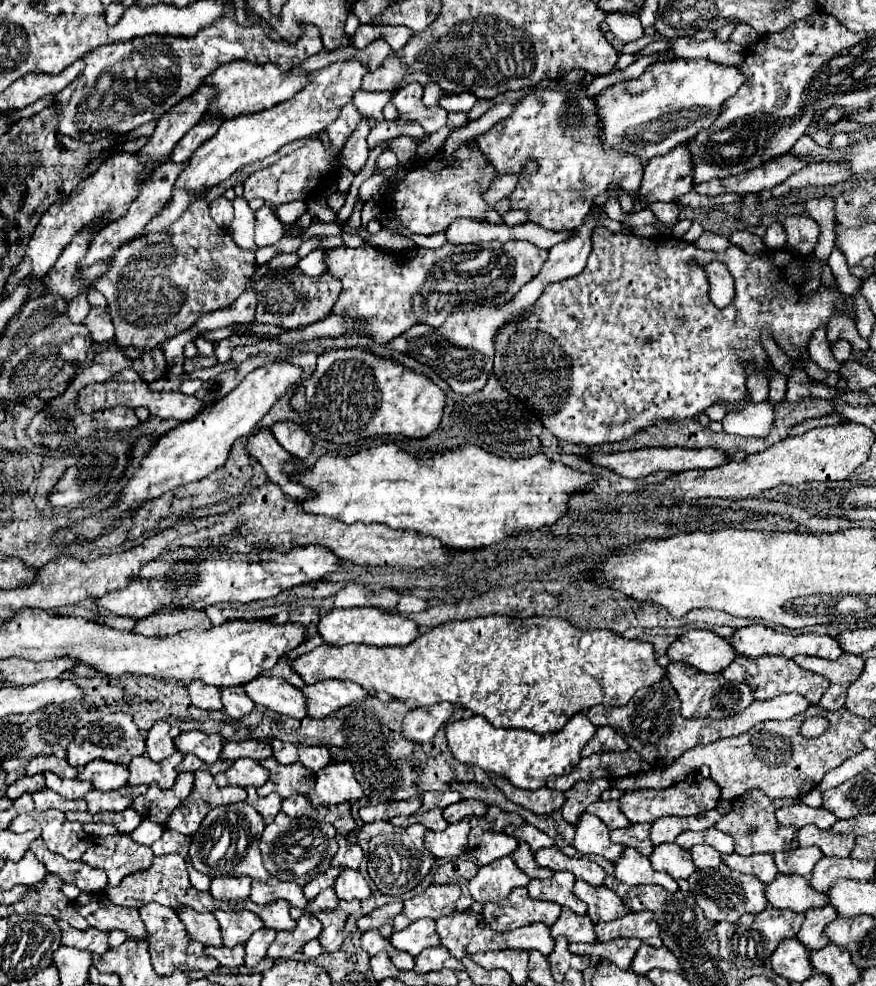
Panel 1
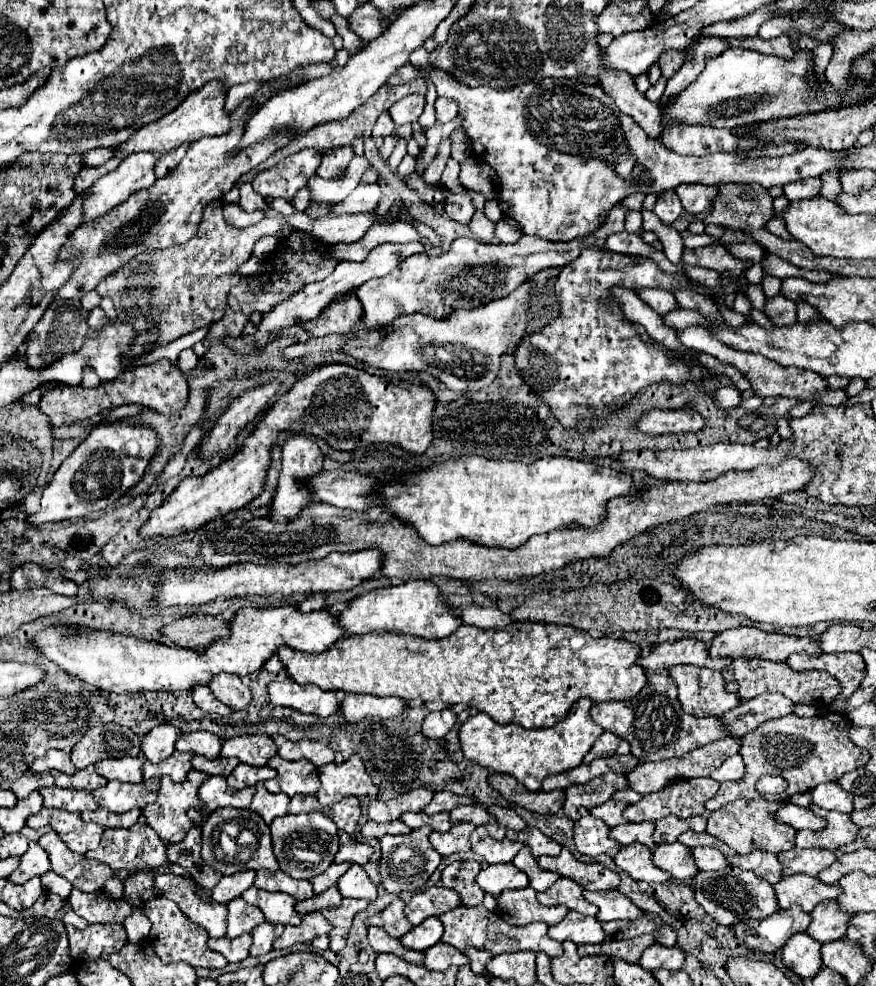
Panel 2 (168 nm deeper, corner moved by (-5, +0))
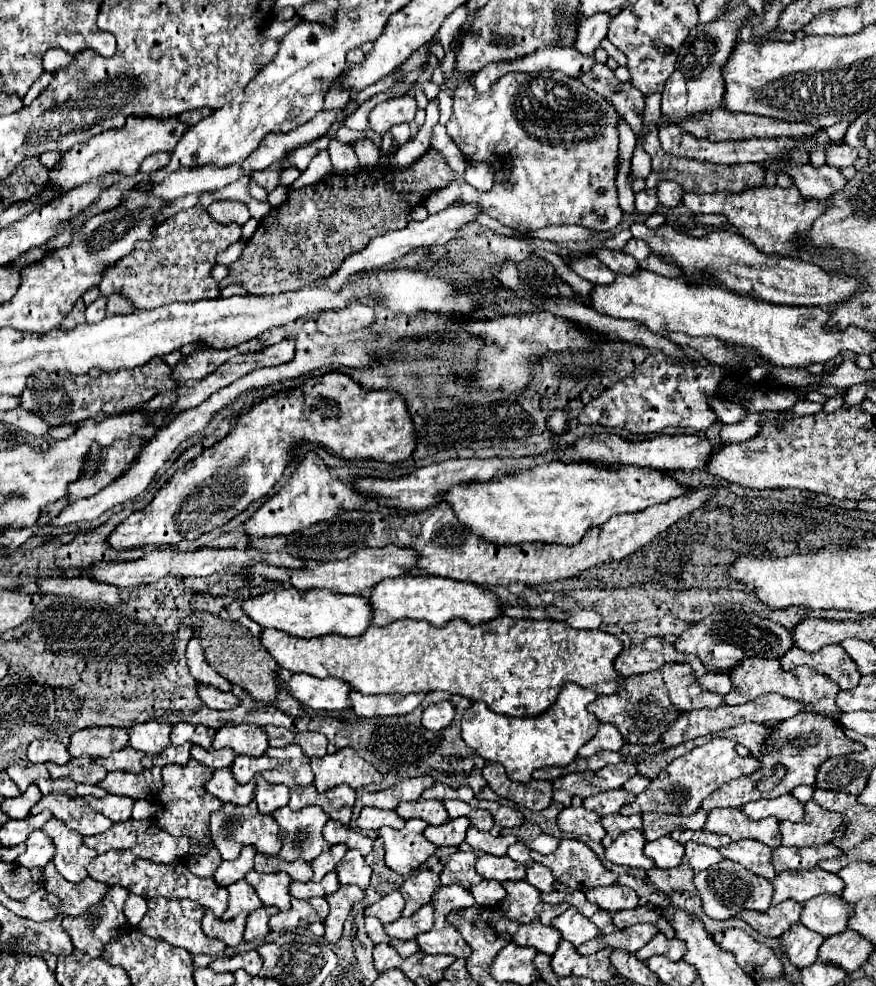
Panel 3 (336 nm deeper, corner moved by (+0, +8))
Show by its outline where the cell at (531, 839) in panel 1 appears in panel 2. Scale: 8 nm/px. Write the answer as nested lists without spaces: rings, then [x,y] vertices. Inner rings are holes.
[[[531,829],[527,845],[531,847],[535,857],[539,857],[539,855],[557,855],[561,851],[561,845],[555,843],[551,837],[543,835],[539,829]]]

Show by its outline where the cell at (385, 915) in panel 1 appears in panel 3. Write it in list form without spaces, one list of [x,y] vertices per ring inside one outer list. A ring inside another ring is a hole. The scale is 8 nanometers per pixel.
[[[392,891],[392,893],[384,895],[378,903],[366,907],[364,915],[372,915],[372,917],[380,919],[382,923],[392,923],[402,917],[402,909],[404,909],[404,899],[402,899],[400,891]]]

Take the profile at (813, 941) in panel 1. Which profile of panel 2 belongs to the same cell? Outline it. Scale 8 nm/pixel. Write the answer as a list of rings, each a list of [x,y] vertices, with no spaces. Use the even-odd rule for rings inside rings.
[[[823,901],[811,911],[811,923],[807,935],[819,943],[831,943],[845,937],[849,913],[843,913],[837,901]]]

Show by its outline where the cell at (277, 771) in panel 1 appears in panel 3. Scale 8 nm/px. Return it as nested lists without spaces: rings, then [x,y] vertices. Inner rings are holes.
[[[288,745],[288,747],[278,747],[278,749],[268,749],[266,755],[278,759],[278,765],[274,769],[270,769],[268,773],[262,773],[266,781],[282,783],[290,789],[312,783],[314,777],[310,769],[310,759],[304,755],[300,747]]]

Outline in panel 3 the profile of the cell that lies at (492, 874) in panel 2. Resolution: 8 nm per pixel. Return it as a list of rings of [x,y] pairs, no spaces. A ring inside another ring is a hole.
[[[482,855],[476,861],[476,871],[484,879],[496,879],[500,883],[510,881],[510,879],[524,879],[526,877],[526,867],[512,861],[510,857],[496,857],[496,855]]]

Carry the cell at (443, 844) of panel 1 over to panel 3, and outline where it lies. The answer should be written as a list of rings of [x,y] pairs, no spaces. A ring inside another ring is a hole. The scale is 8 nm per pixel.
[[[460,817],[460,819],[450,819],[444,825],[428,825],[424,829],[424,837],[428,841],[432,841],[436,847],[440,845],[460,845],[466,837],[466,829],[470,827],[468,817]]]

